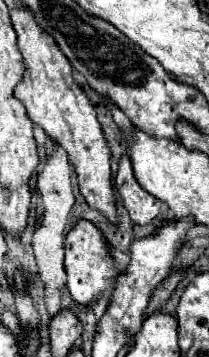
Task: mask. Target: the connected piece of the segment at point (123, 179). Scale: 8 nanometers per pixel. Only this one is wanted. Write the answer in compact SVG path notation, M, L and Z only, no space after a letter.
M122 156L120 160L120 168L116 172L116 190L120 192L122 200L124 200L124 208L130 214L130 220L138 226L146 226L152 224L154 218L160 214L162 208L162 200L154 198L152 194L148 194L134 178L132 172L132 164L128 156Z

